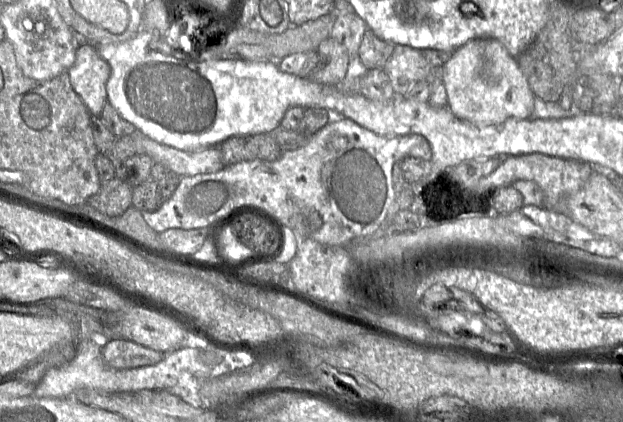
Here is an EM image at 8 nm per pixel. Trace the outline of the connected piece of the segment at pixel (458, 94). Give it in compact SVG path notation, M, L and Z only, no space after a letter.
M475 39L452 52L438 75L445 85L448 109L459 119L478 127L498 126L511 118L564 119L583 113L577 106L563 108L557 102L536 97L517 58L494 39Z

